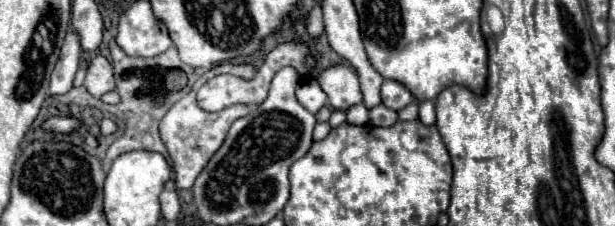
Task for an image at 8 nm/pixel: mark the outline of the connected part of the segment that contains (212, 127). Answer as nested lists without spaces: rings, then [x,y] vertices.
[[[225,62],[225,64],[219,64],[215,68],[211,68],[209,72],[205,72],[193,86],[193,90],[181,98],[177,104],[173,104],[173,108],[163,116],[161,120],[161,138],[169,150],[169,156],[173,160],[173,168],[175,168],[175,182],[177,182],[177,188],[191,188],[197,174],[205,168],[205,164],[209,162],[209,158],[219,150],[219,146],[223,144],[227,132],[229,132],[229,126],[241,118],[241,116],[247,116],[249,114],[249,106],[245,104],[233,104],[221,112],[207,112],[203,108],[199,108],[197,100],[195,100],[195,94],[199,90],[199,86],[203,86],[207,80],[211,80],[213,76],[217,74],[233,74],[233,76],[239,76],[239,78],[253,78],[255,76],[255,68],[251,64],[231,64],[231,62]]]

